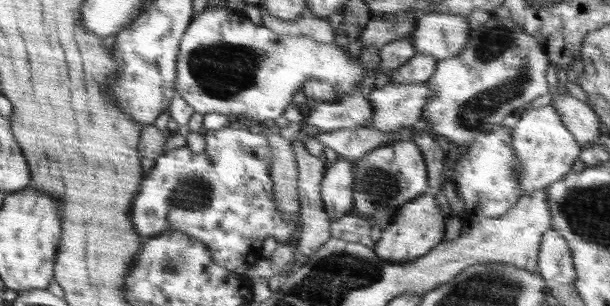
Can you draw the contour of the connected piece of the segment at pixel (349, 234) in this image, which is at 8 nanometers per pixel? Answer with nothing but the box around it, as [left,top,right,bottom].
[331,211,375,248]

